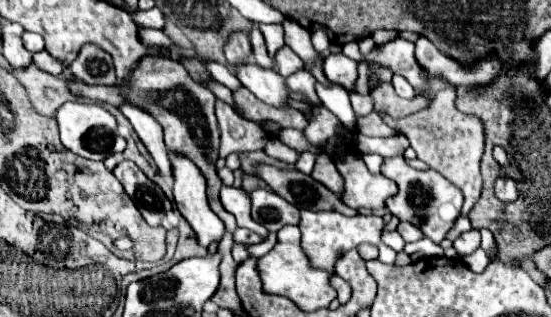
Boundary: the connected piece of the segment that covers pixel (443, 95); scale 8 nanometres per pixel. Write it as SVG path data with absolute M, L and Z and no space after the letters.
M447 87L439 91L429 109L423 109L419 113L401 119L391 119L391 117L383 117L383 119L389 127L401 131L411 141L411 147L417 151L417 157L421 161L425 161L431 169L439 171L445 179L449 179L453 185L457 185L463 191L465 195L463 215L467 215L481 195L483 179L479 173L479 161L483 155L485 135L483 135L483 123L477 117L457 111L455 89Z

